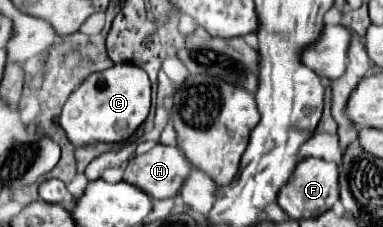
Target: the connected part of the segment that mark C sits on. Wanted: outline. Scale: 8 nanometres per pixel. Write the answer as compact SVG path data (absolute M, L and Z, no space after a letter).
M115 64L103 72L93 72L71 92L61 112L61 126L75 146L93 142L119 142L129 138L147 118L151 108L151 82L145 70L133 64Z

